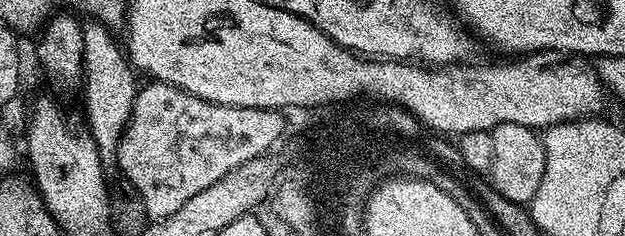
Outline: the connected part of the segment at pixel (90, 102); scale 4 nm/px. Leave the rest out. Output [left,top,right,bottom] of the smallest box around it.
[81,20,139,160]

